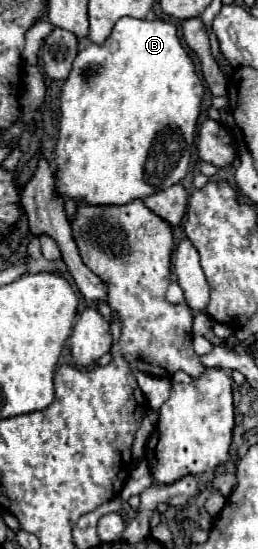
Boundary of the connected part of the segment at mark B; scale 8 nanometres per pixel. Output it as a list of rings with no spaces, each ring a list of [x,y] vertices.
[[[127,16],[121,18],[115,24],[111,36],[107,38],[107,42],[103,46],[87,44],[77,54],[77,58],[73,62],[73,70],[61,88],[61,126],[59,126],[57,146],[55,146],[55,166],[57,166],[55,192],[57,192],[57,198],[65,198],[65,200],[83,198],[83,202],[89,206],[101,206],[101,204],[103,206],[123,206],[123,204],[133,202],[135,198],[157,194],[157,192],[167,190],[169,186],[177,184],[187,174],[189,156],[191,156],[191,150],[195,144],[195,136],[197,136],[195,126],[197,126],[201,98],[203,98],[201,78],[195,74],[193,62],[177,36],[177,28],[163,20],[135,20],[135,18],[127,18]]]

